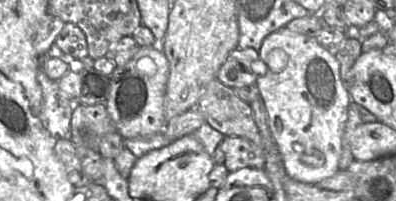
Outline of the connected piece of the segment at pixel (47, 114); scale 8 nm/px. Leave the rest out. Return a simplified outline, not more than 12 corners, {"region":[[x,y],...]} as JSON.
{"region":[[41,67],[39,119],[56,139],[69,138],[74,100]]}

